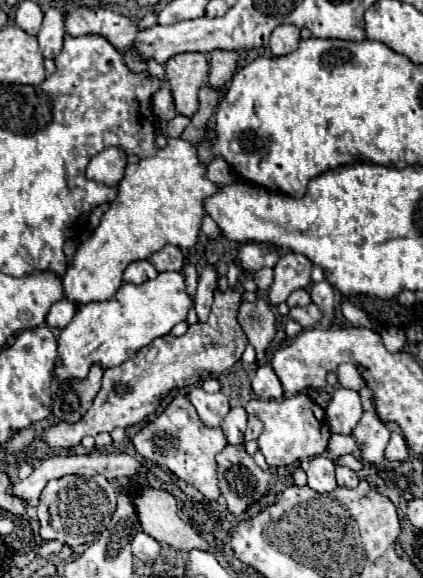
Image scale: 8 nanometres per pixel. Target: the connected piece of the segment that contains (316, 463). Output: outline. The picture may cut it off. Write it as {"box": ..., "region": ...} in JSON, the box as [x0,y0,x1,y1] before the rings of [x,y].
{"box":[308,455,336,493],"region":[[[318,455],[310,459],[310,469],[308,473],[308,487],[318,491],[318,493],[330,493],[336,489],[336,479],[334,479],[334,461],[326,455]]]}

